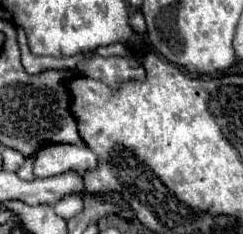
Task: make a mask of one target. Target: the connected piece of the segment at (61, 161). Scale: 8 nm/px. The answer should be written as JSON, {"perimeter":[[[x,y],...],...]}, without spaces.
{"perimeter":[[[75,144],[43,146],[35,152],[33,160],[37,178],[51,178],[69,170],[83,176],[85,172],[97,168],[97,156],[89,148]]]}

